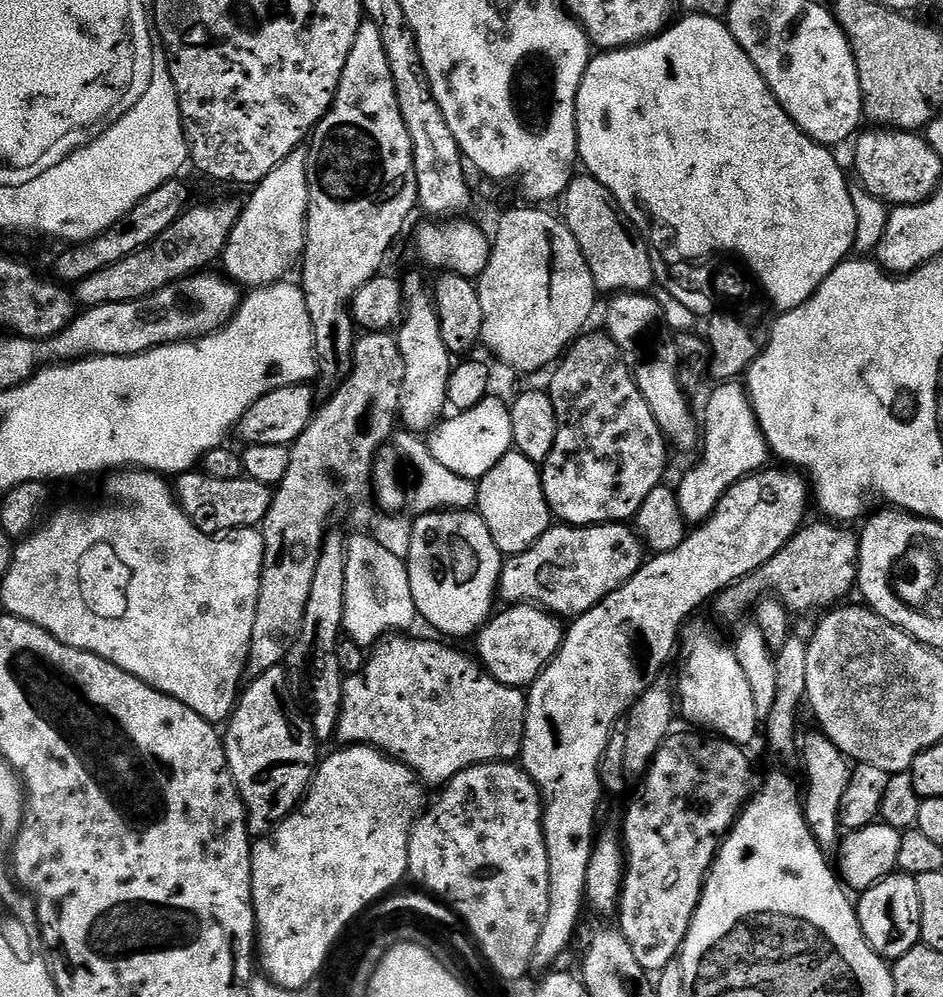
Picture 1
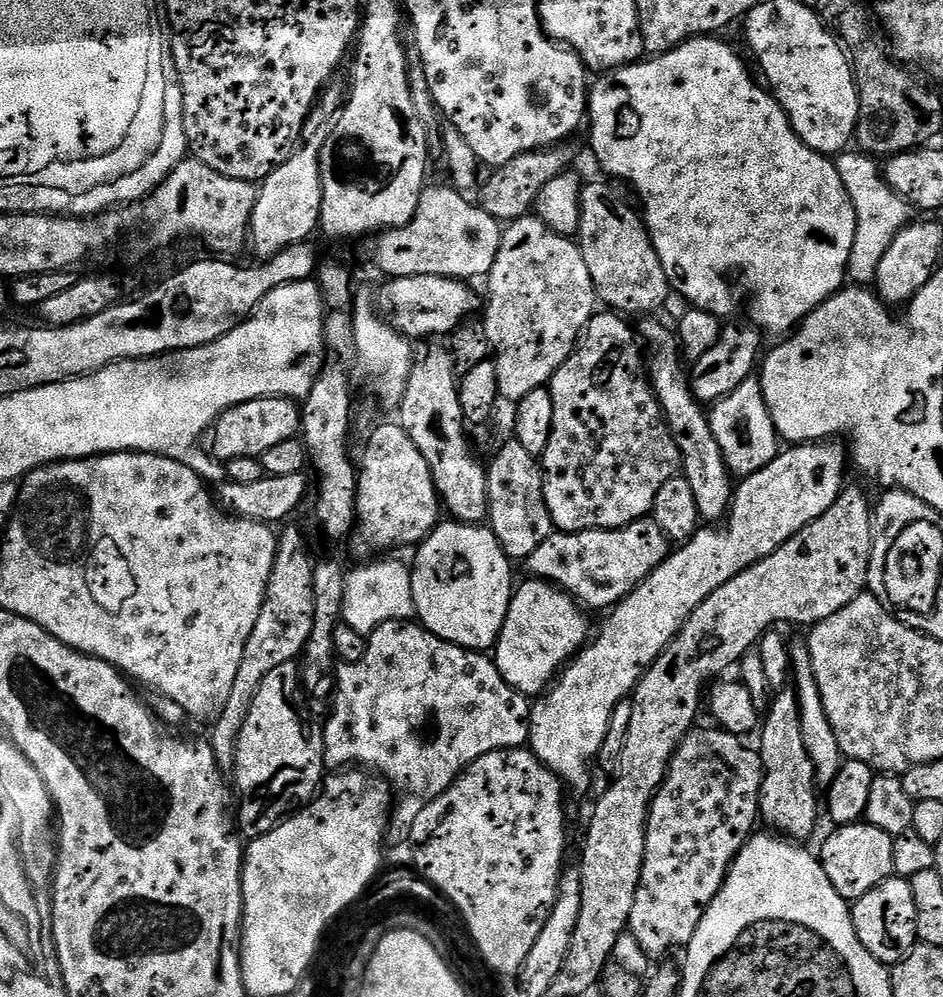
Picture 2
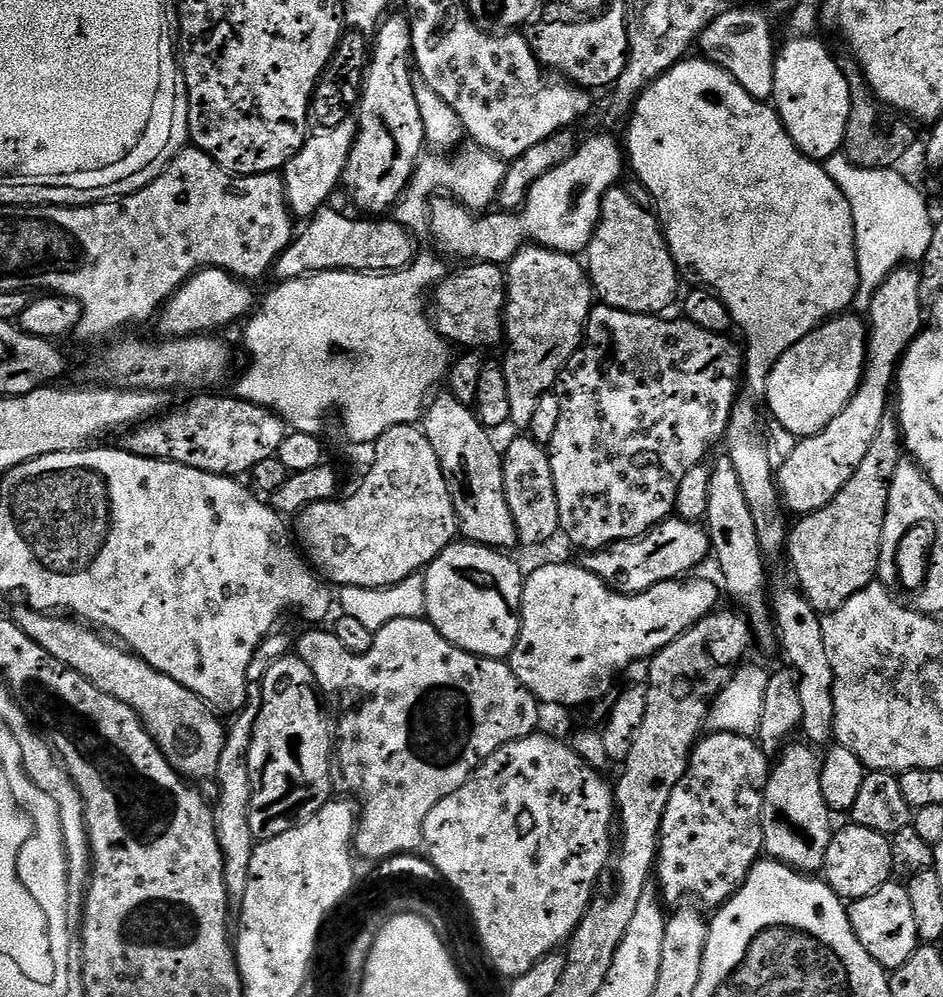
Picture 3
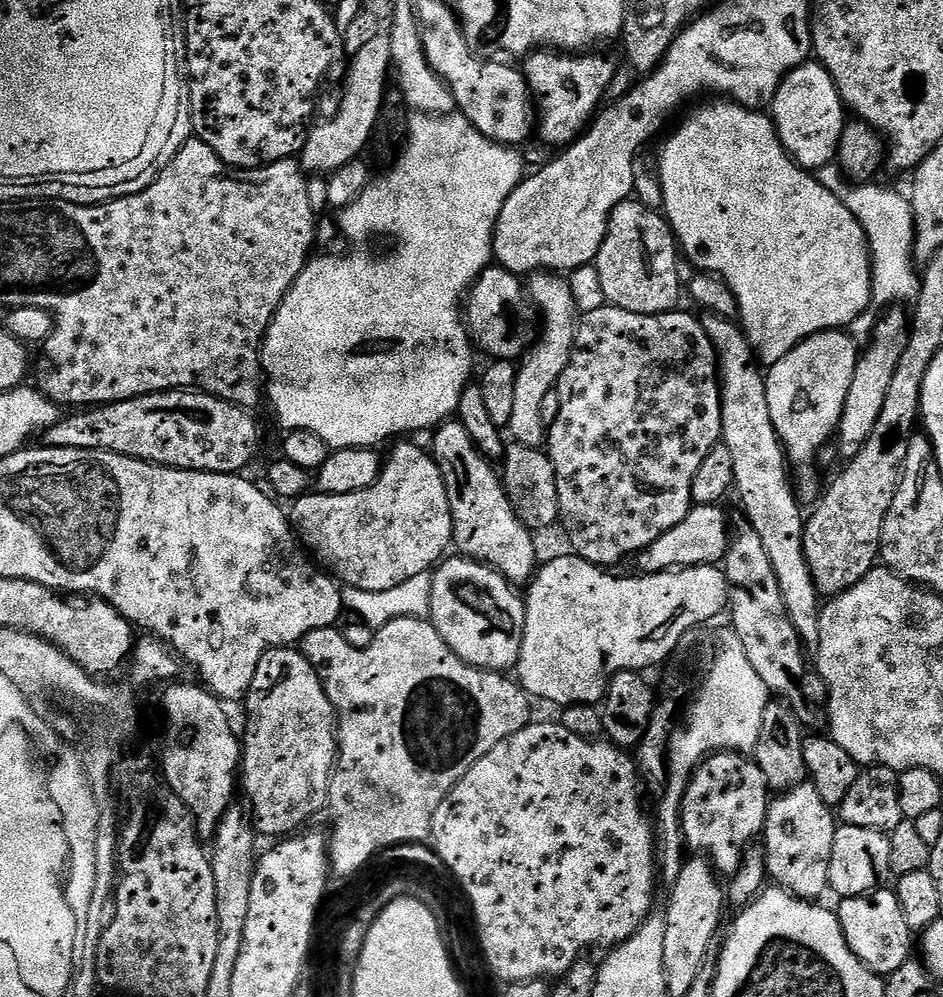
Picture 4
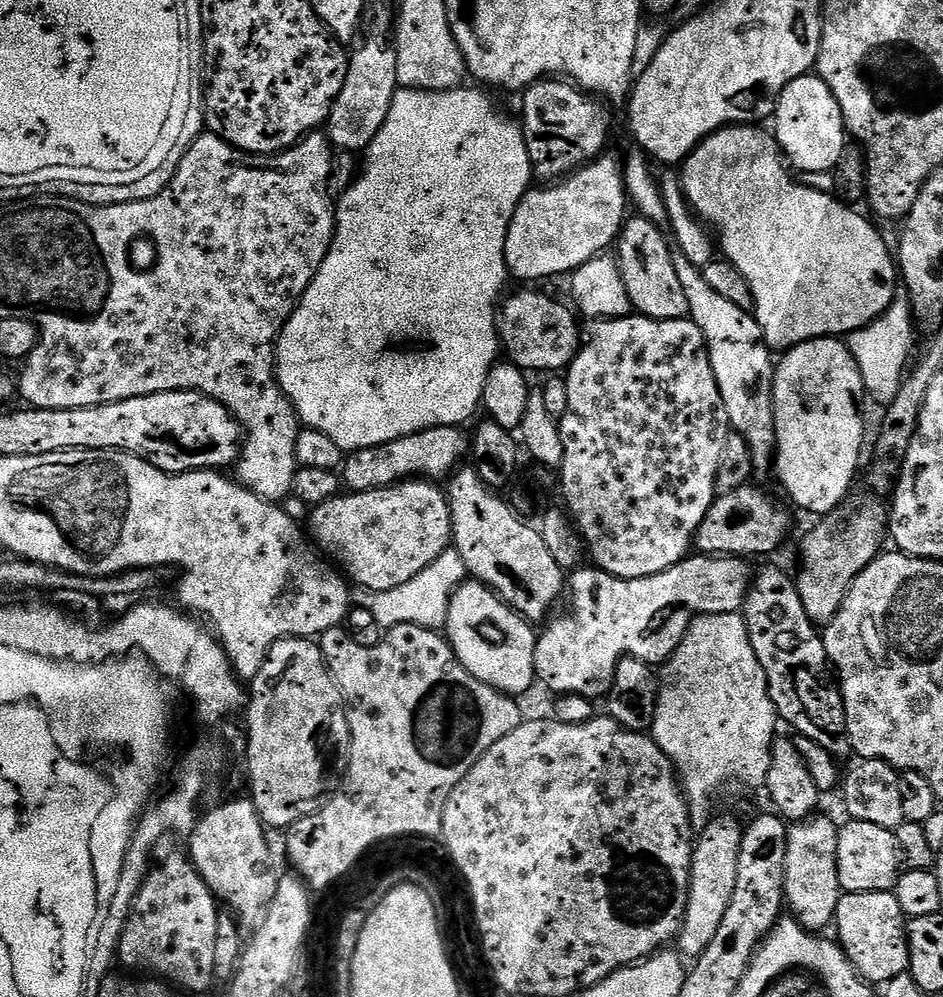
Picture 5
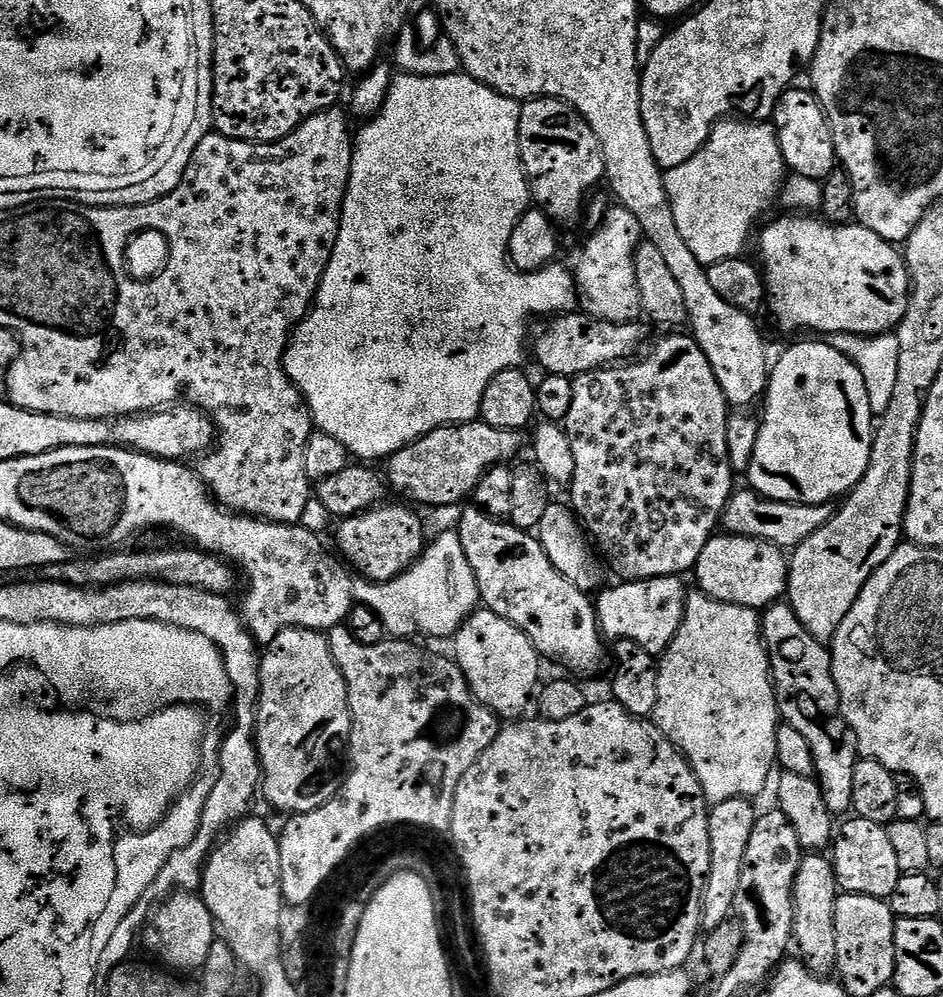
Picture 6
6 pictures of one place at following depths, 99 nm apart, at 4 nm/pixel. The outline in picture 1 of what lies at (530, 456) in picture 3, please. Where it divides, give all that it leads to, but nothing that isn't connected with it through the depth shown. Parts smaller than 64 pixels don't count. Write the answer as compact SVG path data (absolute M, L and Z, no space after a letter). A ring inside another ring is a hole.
M511 450L506 453L489 473L478 480L475 511L486 522L490 538L494 538L494 546L498 546L501 557L517 556L530 550L550 526L541 465L530 462L530 458L521 452Z

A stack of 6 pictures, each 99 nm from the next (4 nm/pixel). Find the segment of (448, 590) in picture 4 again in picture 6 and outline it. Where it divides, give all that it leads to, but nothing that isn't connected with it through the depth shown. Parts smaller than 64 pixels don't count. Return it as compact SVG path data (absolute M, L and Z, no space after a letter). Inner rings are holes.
M477 610L460 627L454 643L454 659L464 671L473 694L501 718L523 717L527 713L524 711L527 710L528 703L531 700L533 703L534 693L538 688L536 679L540 676L540 664L542 665L542 657L530 638L526 638L526 634L518 630L518 626L506 622L506 618L487 610Z

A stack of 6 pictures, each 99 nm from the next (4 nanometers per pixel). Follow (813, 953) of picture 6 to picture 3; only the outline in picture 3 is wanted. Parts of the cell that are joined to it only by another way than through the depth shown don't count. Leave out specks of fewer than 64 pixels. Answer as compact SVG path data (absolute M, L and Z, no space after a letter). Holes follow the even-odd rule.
M808 742L796 743L789 743L775 757L768 774L762 818L764 852L779 864L787 864L797 872L816 874L823 869L827 848L831 844L834 816L828 811L826 798L822 798L821 757L817 749Z

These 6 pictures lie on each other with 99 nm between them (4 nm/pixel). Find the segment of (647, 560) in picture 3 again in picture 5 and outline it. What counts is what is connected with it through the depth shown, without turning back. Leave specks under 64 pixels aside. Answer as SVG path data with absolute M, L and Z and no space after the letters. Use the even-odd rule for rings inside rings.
M755 486L739 488L717 495L706 518L702 518L702 526L698 526L694 548L705 556L768 556L783 546L791 528L791 514L774 497Z

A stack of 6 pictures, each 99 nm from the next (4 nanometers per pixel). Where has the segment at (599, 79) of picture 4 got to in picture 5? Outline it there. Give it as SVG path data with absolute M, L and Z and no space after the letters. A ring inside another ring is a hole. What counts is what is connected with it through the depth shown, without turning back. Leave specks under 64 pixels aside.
M560 78L538 80L529 88L523 89L524 96L524 141L530 154L532 171L541 181L555 182L570 176L585 164L591 164L597 156L605 151L608 144L608 116L604 113L605 105L597 102L589 93L581 90L575 83L565 82Z

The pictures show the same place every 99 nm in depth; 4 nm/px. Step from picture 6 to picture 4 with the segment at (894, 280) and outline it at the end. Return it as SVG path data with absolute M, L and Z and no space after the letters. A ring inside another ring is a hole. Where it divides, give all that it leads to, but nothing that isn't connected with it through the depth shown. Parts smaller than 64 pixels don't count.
M716 102L720 104L704 104L701 108L696 108L680 125L676 128L676 133L665 142L660 148L660 192L664 195L664 208L662 207L663 215L666 217L668 224L672 228L672 233L676 236L676 243L679 251L682 253L683 259L692 263L699 271L711 272L713 276L719 276L721 280L728 283L730 288L734 290L734 298L738 298L738 306L740 307L739 323L742 325L744 335L748 337L752 351L755 352L757 361L761 365L771 366L777 364L782 358L786 358L786 354L790 350L794 350L806 338L810 338L819 332L830 332L833 330L847 329L872 303L872 254L868 250L868 239L862 230L862 226L858 222L858 218L854 218L854 214L850 214L850 210L846 205L836 197L830 190L826 190L826 186L822 186L822 182L818 182L815 175L807 168L801 168L795 160L789 156L784 143L780 140L780 135L776 132L776 126L772 122L771 115L765 114L760 110L744 108L742 105L735 102Z

